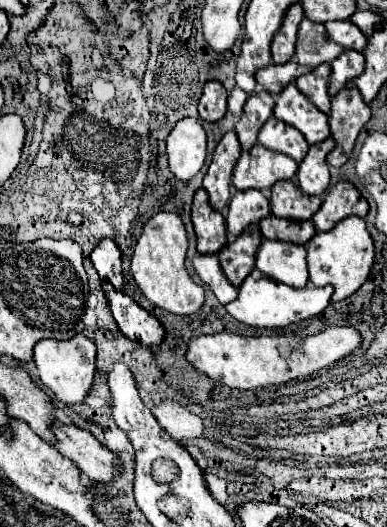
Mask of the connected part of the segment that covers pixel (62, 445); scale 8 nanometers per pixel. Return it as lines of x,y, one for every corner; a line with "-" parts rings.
58,419
52,421
50,431
56,437
50,445
60,455
74,461
82,475
98,483
110,483
110,479
118,475
120,461
112,451
100,445
90,431
76,425
64,425

